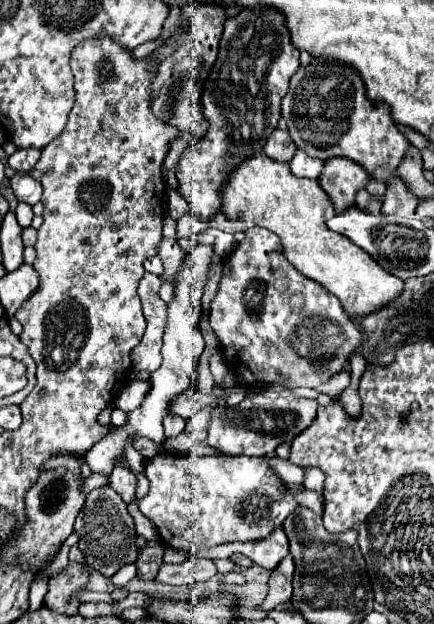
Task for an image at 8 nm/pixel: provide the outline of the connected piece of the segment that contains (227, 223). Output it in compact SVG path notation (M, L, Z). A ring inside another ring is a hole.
M217 212L217 214L209 220L209 227L235 234L237 232L246 232L248 229L253 228L253 225L250 222L231 222L226 216L223 216L223 212Z

